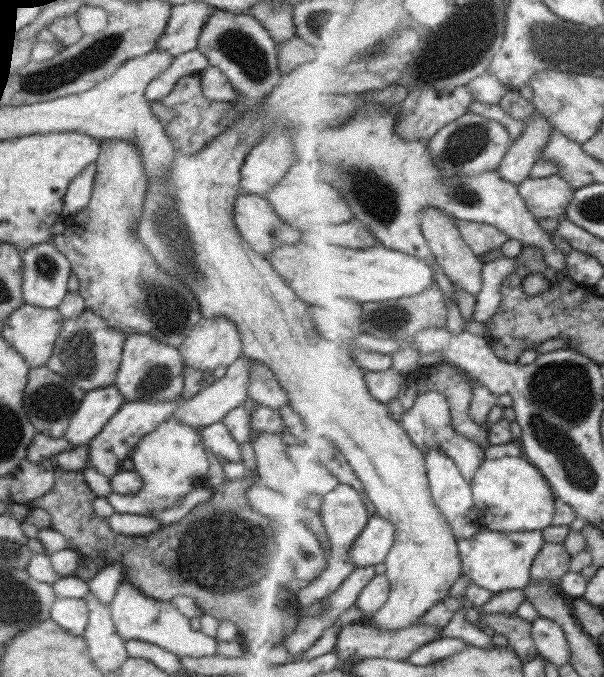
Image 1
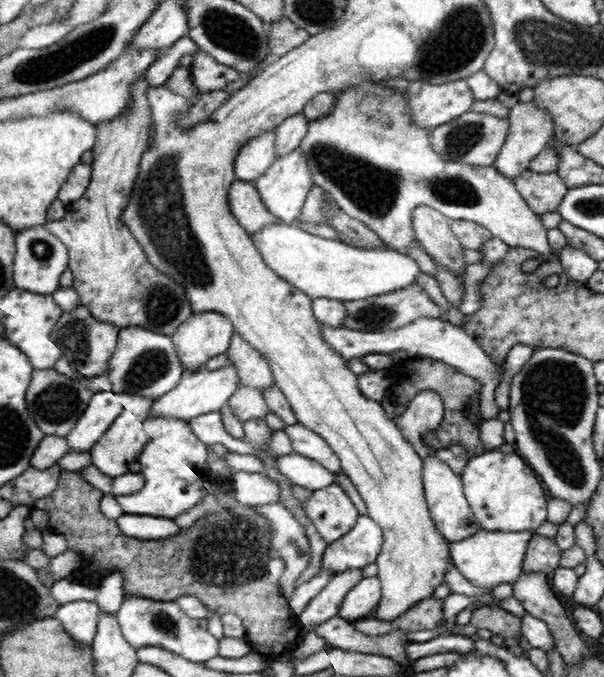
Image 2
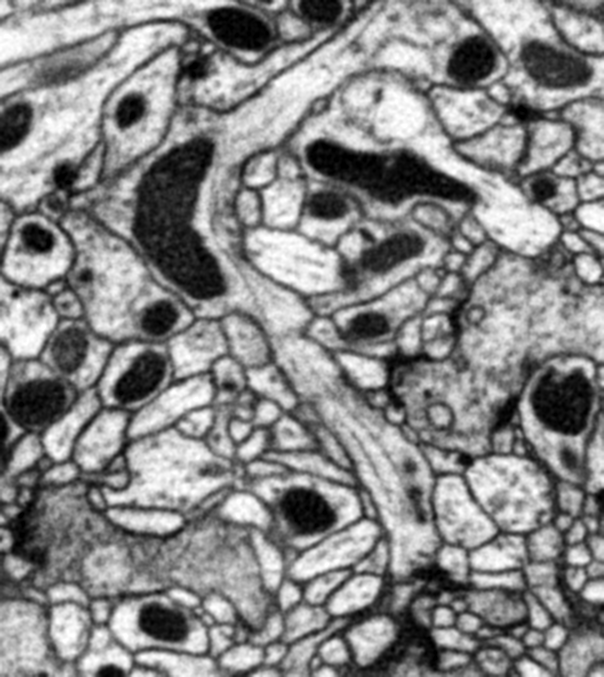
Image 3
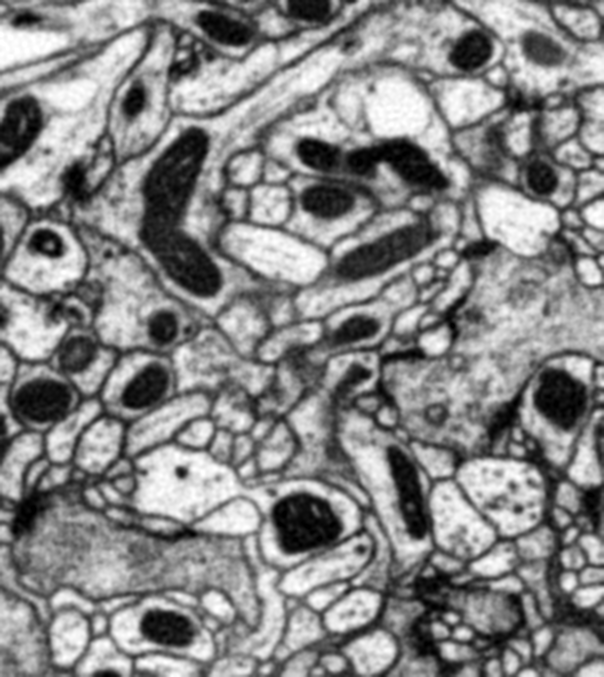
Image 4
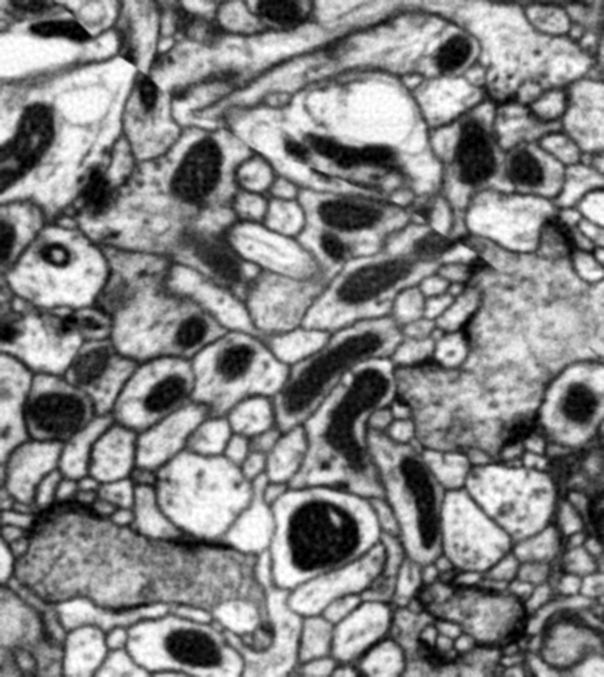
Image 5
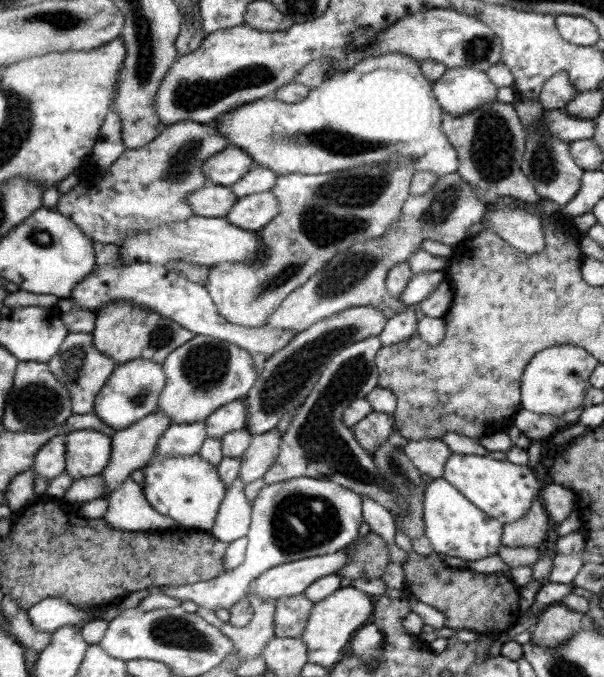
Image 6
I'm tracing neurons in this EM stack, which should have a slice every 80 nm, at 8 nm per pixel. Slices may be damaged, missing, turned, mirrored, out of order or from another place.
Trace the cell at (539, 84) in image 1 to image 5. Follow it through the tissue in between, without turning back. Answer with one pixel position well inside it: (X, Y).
(599, 115)

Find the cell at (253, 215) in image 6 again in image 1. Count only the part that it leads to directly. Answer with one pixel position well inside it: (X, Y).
(296, 200)

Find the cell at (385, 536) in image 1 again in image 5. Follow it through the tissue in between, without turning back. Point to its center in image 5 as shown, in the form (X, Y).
(312, 599)

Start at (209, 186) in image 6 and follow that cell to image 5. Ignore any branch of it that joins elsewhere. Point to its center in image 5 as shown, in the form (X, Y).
(249, 206)

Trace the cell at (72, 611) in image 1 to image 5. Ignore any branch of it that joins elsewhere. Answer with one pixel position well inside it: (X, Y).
(86, 647)

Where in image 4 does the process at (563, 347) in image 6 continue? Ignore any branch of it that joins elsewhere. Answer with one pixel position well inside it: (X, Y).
(558, 400)

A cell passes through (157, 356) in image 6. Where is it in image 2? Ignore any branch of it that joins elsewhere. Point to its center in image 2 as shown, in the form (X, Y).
(110, 270)

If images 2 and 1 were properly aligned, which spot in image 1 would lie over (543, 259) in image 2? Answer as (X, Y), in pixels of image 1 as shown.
(550, 261)

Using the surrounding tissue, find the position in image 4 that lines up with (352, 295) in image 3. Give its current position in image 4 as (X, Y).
(350, 295)

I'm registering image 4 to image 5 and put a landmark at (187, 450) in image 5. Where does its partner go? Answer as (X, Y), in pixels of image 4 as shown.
(168, 446)

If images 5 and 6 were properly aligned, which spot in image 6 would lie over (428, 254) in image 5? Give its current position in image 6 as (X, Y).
(420, 235)

